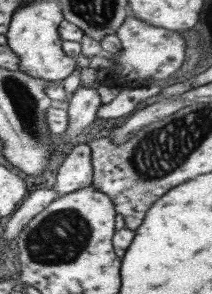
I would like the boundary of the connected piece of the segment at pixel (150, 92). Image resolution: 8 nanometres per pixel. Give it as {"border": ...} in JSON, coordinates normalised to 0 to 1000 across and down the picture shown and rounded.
{"border":[[[741,286],[684,289],[679,296],[590,299],[514,354],[481,357],[458,371],[448,391],[495,412],[505,401],[590,398],[590,388],[642,378],[646,354],[675,337],[741,323],[764,299]]]}

